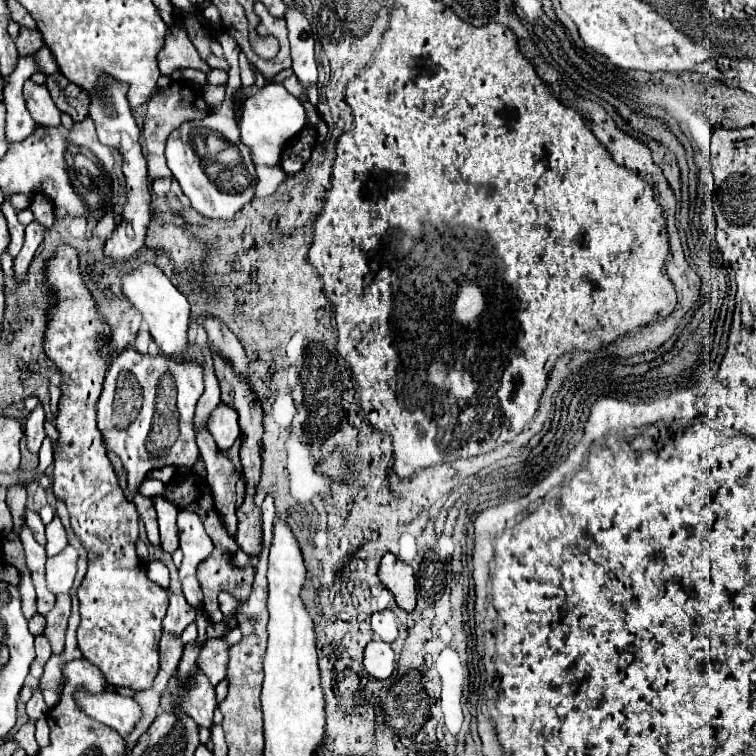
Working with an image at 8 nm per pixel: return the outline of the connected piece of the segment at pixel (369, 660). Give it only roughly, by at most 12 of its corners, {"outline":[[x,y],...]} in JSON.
{"outline":[[372,640],[364,668],[376,680],[392,676],[396,660],[390,644]]}

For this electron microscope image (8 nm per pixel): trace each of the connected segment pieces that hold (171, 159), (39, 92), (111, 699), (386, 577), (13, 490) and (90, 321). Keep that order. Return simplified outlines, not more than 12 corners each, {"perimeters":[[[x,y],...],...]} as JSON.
{"perimeters":[[[241,49],[230,64],[226,100],[184,122],[166,162],[192,208],[232,218],[254,198],[256,172],[240,144],[232,94]],[[24,84],[28,112],[40,126],[60,126],[46,86]],[[116,692],[74,696],[88,716],[128,736],[142,718]],[[384,554],[378,576],[402,610],[416,608],[408,564]],[[26,487],[7,490],[6,503],[12,514],[12,532],[19,534],[27,502]],[[76,250],[48,264],[64,376],[52,488],[88,550],[78,648],[148,690],[168,592],[96,428],[110,328]]]}

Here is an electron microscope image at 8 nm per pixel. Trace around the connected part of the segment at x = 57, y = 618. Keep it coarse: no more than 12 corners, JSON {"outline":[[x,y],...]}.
{"outline":[[56,596],[46,618],[44,636],[54,654],[64,650],[70,596]]}

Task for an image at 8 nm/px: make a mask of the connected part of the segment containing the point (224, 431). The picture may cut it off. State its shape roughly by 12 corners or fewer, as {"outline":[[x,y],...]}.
{"outline":[[220,402],[210,414],[208,432],[218,450],[240,436],[238,414]]}

